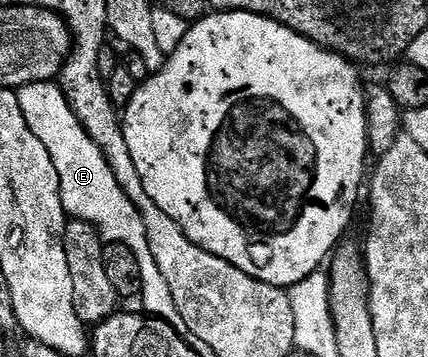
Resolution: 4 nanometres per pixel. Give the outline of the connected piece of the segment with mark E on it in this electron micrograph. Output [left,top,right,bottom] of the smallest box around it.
[17,81,190,338]

